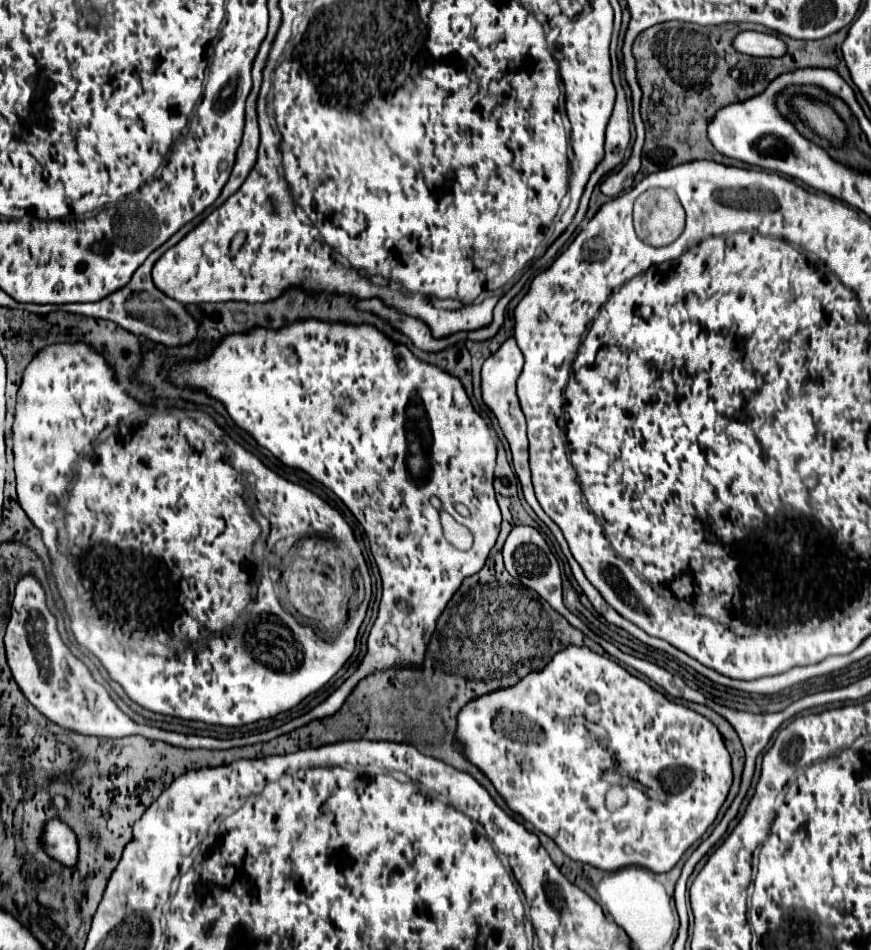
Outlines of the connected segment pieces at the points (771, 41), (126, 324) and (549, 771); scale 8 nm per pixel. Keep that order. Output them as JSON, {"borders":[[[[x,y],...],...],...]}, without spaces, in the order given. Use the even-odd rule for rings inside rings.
{"borders":[[[[743,31],[735,39],[735,47],[753,57],[783,57],[787,53],[787,47],[781,37],[757,33],[757,31]]],[[[145,261],[145,265],[141,265],[141,269],[133,273],[125,289],[117,289],[117,293],[111,293],[109,297],[95,303],[69,303],[69,305],[63,305],[61,309],[65,309],[67,313],[109,319],[121,325],[123,329],[127,329],[129,333],[145,337],[153,343],[161,343],[165,347],[181,347],[181,345],[193,343],[193,339],[197,339],[197,329],[199,329],[199,323],[193,319],[193,315],[187,311],[185,305],[177,303],[175,299],[169,299],[153,285],[149,261]]],[[[569,645],[567,649],[557,653],[553,657],[553,661],[543,671],[529,673],[517,685],[507,687],[507,689],[499,689],[499,691],[495,691],[491,695],[483,695],[483,697],[471,701],[469,705],[465,705],[465,709],[461,709],[461,713],[457,717],[457,739],[461,741],[461,745],[465,745],[465,749],[463,749],[465,757],[489,777],[489,781],[505,797],[507,805],[515,813],[519,813],[535,829],[539,829],[547,837],[551,837],[567,857],[571,857],[575,861],[581,861],[581,863],[589,863],[589,865],[599,867],[603,871],[617,871],[617,869],[627,867],[627,865],[639,865],[639,867],[645,867],[645,869],[649,869],[653,873],[671,871],[677,865],[677,861],[681,859],[681,855],[685,853],[685,849],[689,845],[693,845],[697,839],[701,839],[701,835],[707,831],[707,827],[715,821],[717,811],[721,809],[721,805],[723,805],[723,801],[725,801],[725,797],[729,793],[731,781],[733,781],[729,753],[725,749],[721,733],[717,731],[717,727],[709,719],[705,719],[703,715],[687,709],[685,705],[669,701],[663,693],[651,689],[645,681],[629,675],[619,663],[615,663],[615,661],[611,661],[607,657],[601,657],[601,655],[593,653],[593,651],[589,651],[587,647],[575,647],[575,645]],[[615,767],[627,779],[631,779],[633,783],[639,783],[641,787],[639,785],[635,787],[631,783],[621,785],[625,789],[625,793],[627,793],[627,801],[617,811],[609,811],[607,805],[605,805],[605,793],[609,791],[609,787],[607,787],[607,781],[601,775],[607,773],[607,771],[613,771]],[[625,845],[631,847],[631,853],[623,851]]]]}

